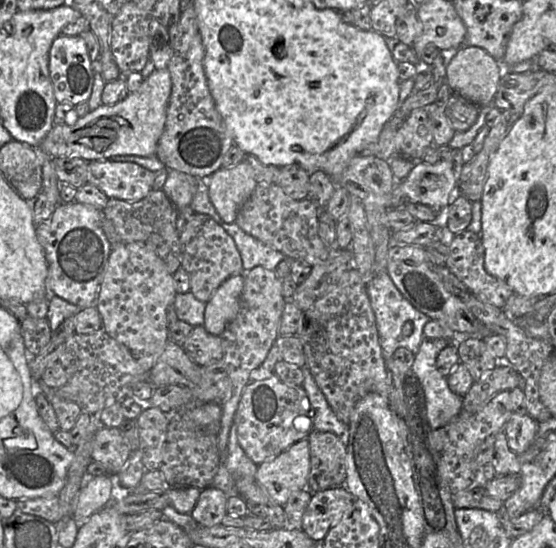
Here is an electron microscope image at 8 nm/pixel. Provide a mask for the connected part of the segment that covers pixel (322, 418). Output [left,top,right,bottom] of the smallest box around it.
[300,366,349,446]

